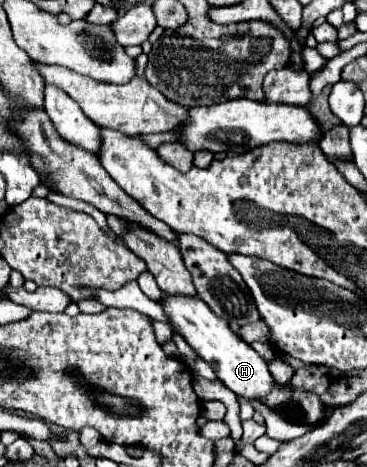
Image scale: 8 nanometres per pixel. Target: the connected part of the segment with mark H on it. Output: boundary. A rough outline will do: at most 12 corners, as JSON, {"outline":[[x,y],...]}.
{"outline":[[167,294],[173,334],[237,396],[279,408],[295,400],[307,424],[315,396],[277,386],[265,360],[199,296]]}

